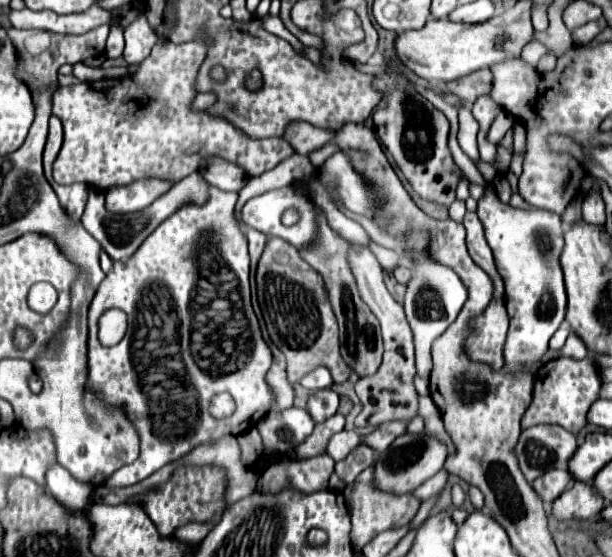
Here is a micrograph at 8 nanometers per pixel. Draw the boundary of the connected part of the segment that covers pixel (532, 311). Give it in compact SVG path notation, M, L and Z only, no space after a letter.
M493 182L477 200L477 216L483 224L485 238L495 256L497 272L505 282L505 306L509 312L509 332L505 344L505 362L509 368L525 368L531 372L533 362L539 362L549 340L563 322L567 310L567 294L559 256L563 250L561 216L541 208L513 208L503 204Z

